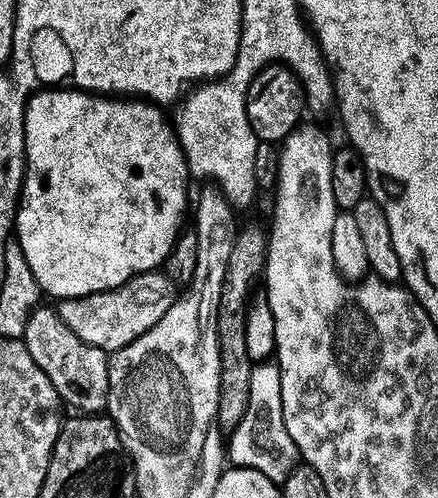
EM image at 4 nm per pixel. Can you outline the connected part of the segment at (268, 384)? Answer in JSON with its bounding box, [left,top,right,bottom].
[230,362,298,482]

